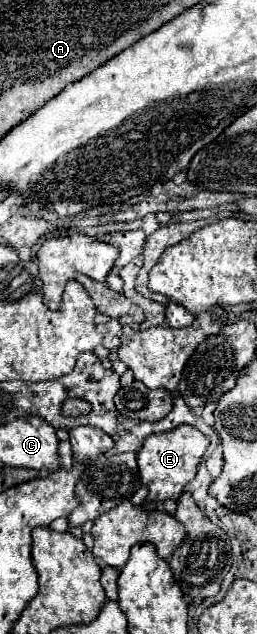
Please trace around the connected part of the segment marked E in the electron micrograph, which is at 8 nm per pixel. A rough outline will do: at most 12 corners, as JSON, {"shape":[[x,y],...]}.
{"shape":[[183,424],[145,438],[149,500],[177,500],[209,438]]}

